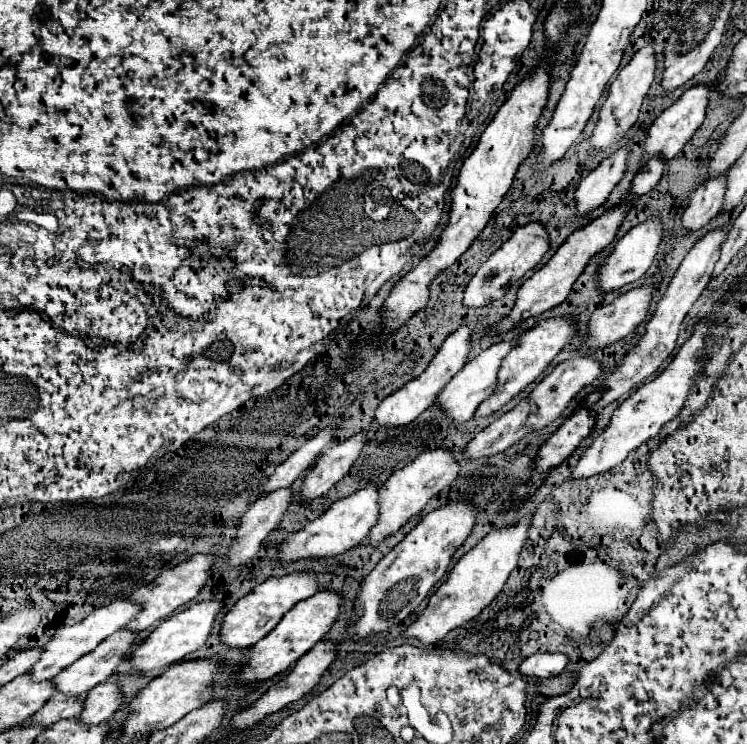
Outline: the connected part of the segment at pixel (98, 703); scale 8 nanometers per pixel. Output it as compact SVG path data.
M114 681L100 683L92 691L88 691L86 701L84 701L84 711L78 719L84 721L86 725L102 723L108 717L112 717L122 703L124 703L124 693L118 683Z

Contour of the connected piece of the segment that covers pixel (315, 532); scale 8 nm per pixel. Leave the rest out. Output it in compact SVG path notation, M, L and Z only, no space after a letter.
M370 483L364 489L332 503L328 511L324 511L318 519L310 521L302 531L290 535L282 543L278 559L282 563L288 563L288 561L302 559L302 557L314 557L314 559L334 557L334 555L340 555L340 553L348 551L350 547L360 545L366 539L366 533L370 533L370 527L374 527L374 523L378 523L378 495L380 495L380 489L382 489L380 483Z

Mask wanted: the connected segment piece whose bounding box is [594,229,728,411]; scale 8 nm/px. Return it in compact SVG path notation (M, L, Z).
M712 229L708 231L704 237L700 237L696 241L696 245L690 249L690 253L684 257L682 265L678 267L672 283L668 285L664 297L660 299L656 311L654 311L654 317L646 323L646 333L644 337L640 339L640 343L628 351L628 355L624 357L622 365L618 365L602 383L600 387L606 389L604 397L594 405L594 409L604 409L606 405L610 405L612 401L620 399L620 397L626 397L636 385L640 385L646 377L650 377L652 373L656 373L662 363L666 361L668 355L672 355L674 351L674 345L676 345L676 339L678 339L678 331L680 331L680 323L684 321L688 309L694 305L694 301L700 297L700 293L704 291L704 287L708 285L710 277L712 277L712 271L714 271L714 265L718 263L718 255L720 255L720 247L722 247L722 239L726 237L728 229Z

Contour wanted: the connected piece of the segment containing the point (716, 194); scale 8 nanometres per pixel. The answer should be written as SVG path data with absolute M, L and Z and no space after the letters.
M726 173L704 181L690 197L690 203L682 215L684 231L694 233L702 229L714 215L720 213L722 199L726 193Z

